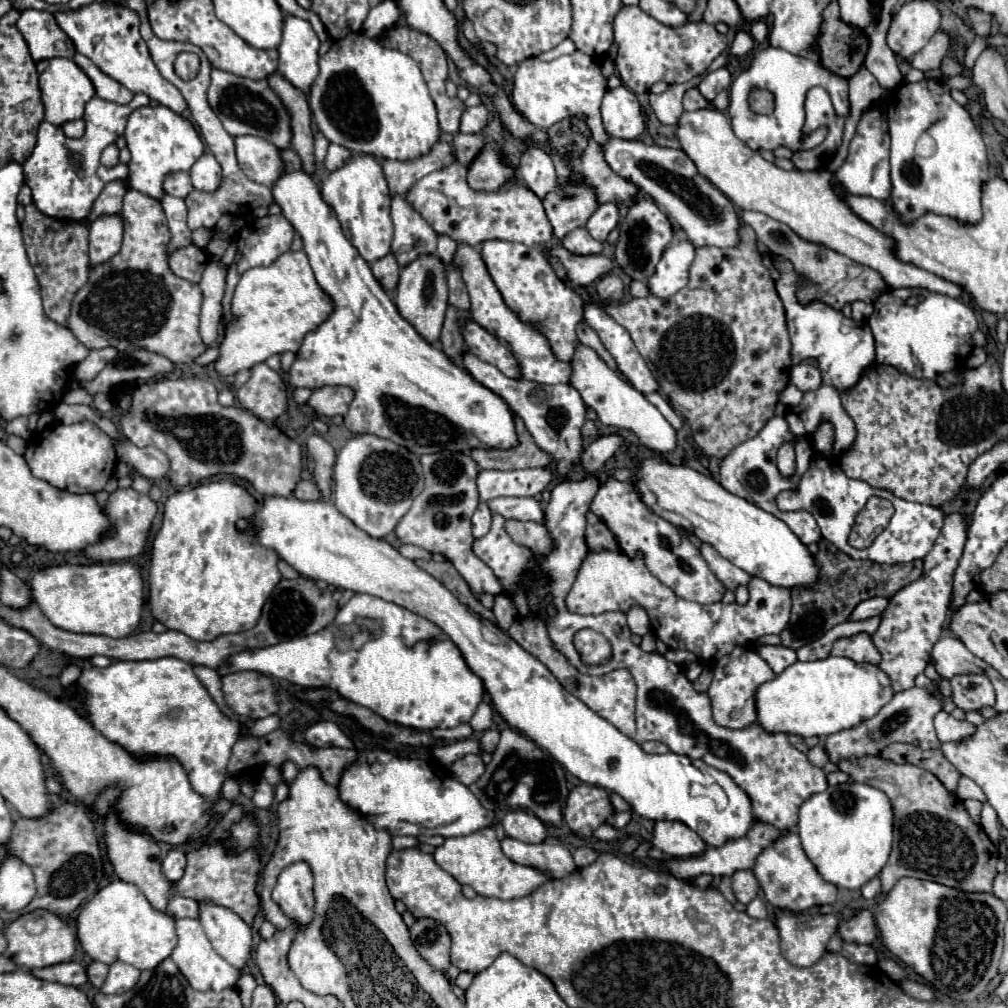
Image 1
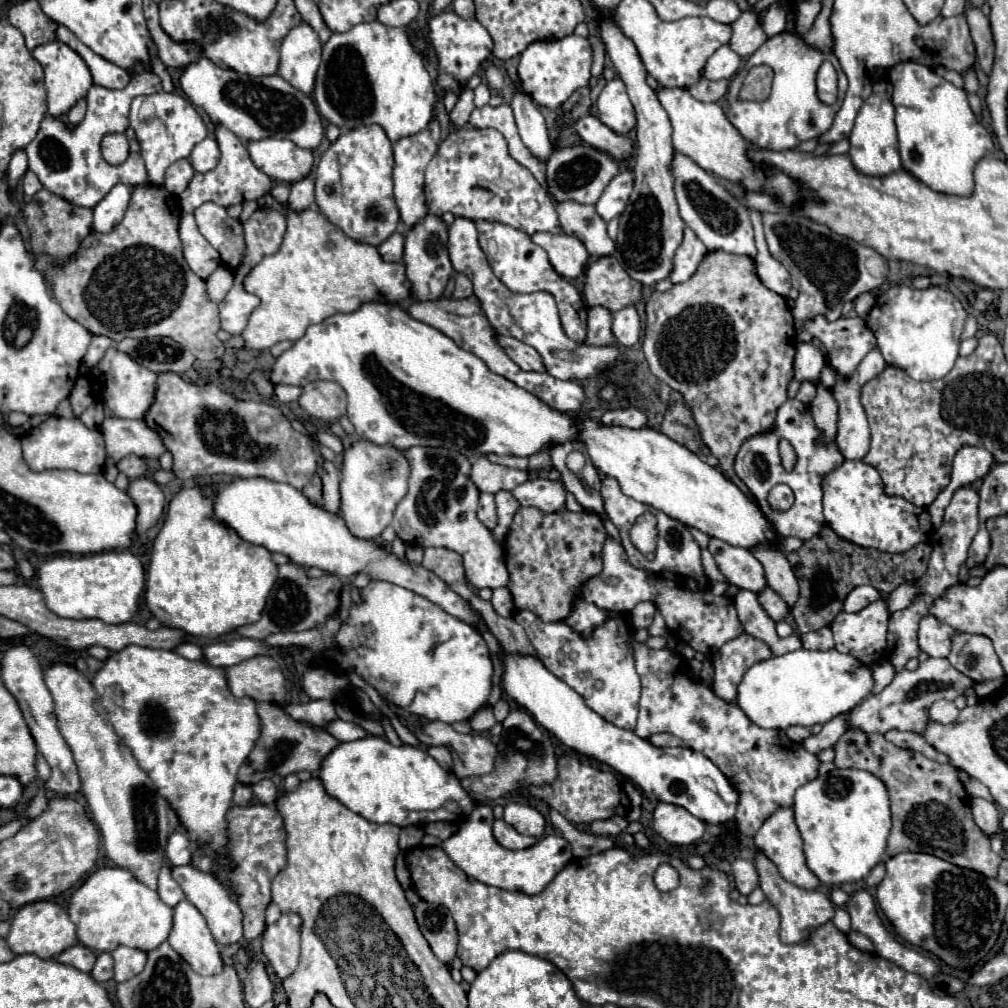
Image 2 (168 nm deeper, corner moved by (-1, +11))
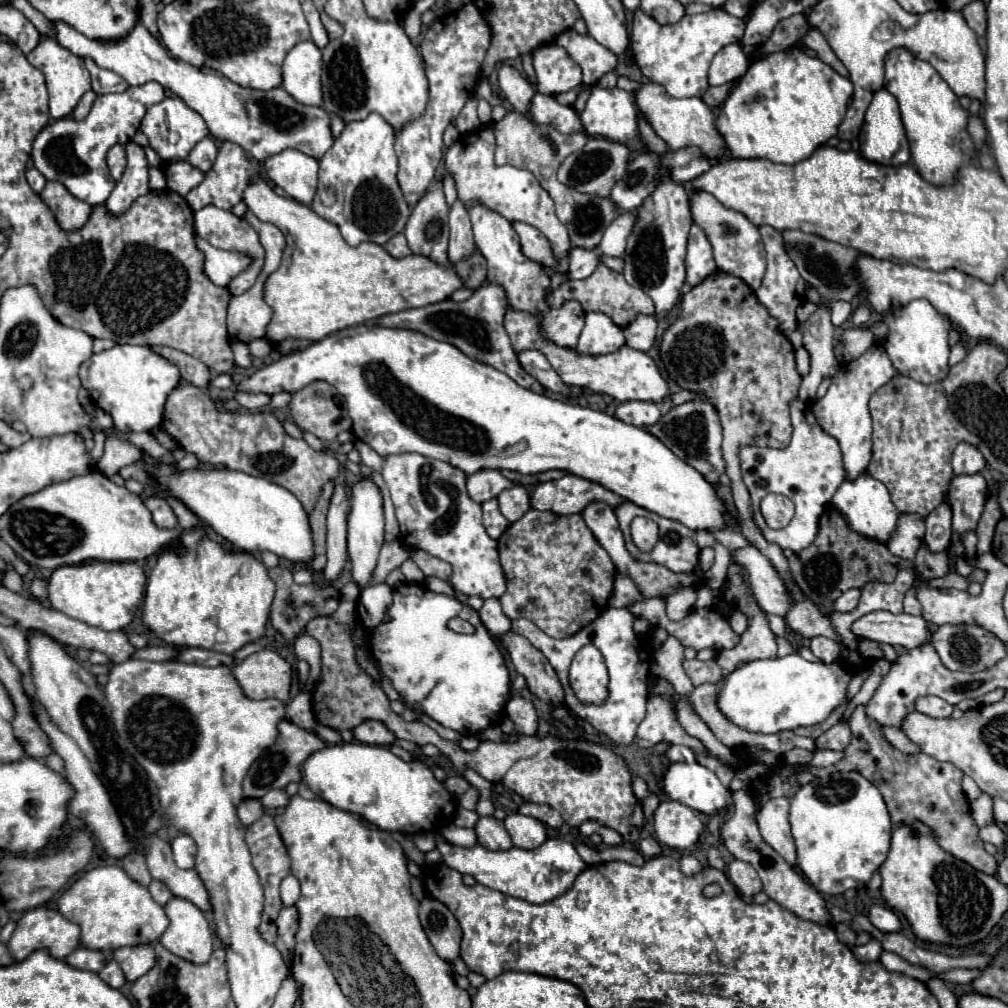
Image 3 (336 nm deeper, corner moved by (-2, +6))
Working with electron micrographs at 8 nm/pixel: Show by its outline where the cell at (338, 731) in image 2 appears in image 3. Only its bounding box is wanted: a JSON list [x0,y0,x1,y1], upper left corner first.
[354,720,394,746]

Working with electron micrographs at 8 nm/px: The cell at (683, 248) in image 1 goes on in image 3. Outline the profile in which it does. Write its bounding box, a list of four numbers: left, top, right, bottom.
[686,224,716,286]

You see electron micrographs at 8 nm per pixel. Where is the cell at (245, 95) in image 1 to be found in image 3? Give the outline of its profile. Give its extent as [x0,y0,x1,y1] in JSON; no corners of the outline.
[54,22,334,162]

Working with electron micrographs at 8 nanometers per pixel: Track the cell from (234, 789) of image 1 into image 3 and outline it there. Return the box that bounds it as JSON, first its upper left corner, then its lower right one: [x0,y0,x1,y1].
[236,798,264,826]

